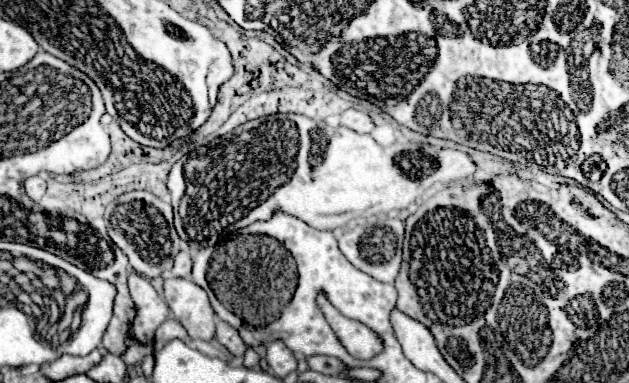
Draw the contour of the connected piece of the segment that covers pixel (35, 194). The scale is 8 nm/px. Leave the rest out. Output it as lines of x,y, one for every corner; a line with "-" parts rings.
30,176
30,178
26,178
24,180
24,190
26,190
26,194
34,202
38,202
44,196
44,192
46,192
46,180
44,180
44,176

